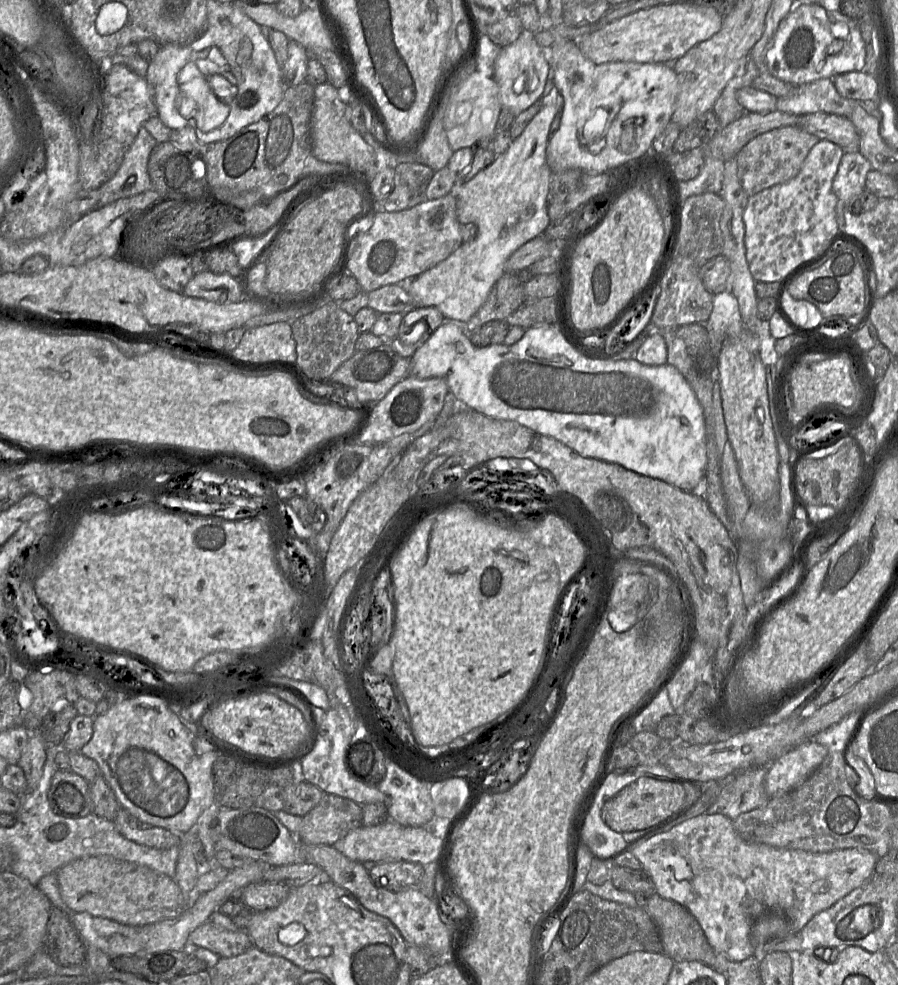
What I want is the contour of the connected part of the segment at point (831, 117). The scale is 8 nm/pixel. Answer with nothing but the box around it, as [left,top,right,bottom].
[798,112,860,152]

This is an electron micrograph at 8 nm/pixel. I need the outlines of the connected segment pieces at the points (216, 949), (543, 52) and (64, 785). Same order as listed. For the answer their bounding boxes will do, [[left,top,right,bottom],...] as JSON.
[[189,922,253,958],[493,29,551,117],[48,770,93,818]]

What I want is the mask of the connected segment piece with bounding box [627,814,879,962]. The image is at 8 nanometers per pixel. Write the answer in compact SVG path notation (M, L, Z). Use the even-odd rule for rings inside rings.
M702 814L690 818L666 832L643 838L639 844L627 848L640 861L642 869L651 877L655 893L661 897L674 901L685 907L696 919L708 943L717 952L735 962L743 961L754 954L754 945L751 941L751 928L755 920L766 911L776 910L783 913L791 924L793 932L801 930L817 913L830 908L838 900L846 896L855 888L863 885L874 874L879 858L866 849L840 849L824 853L811 853L803 850L776 848L766 844L749 843L742 840L734 830L733 821L721 814Z

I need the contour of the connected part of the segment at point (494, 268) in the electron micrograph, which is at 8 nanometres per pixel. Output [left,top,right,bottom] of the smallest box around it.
[396,93,564,323]

